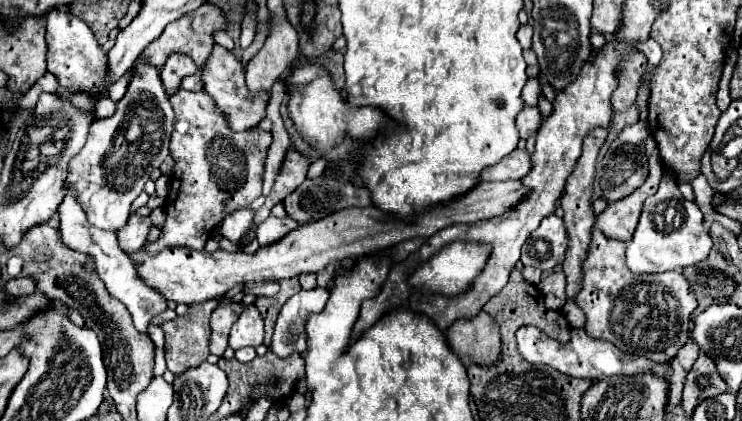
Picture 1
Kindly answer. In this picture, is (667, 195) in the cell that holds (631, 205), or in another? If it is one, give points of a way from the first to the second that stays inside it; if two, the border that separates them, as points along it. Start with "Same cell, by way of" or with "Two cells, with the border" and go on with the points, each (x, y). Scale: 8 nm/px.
Two cells, with the border (627, 243), (632, 239), (638, 227), (646, 198), (656, 194), (660, 180), (665, 173)

